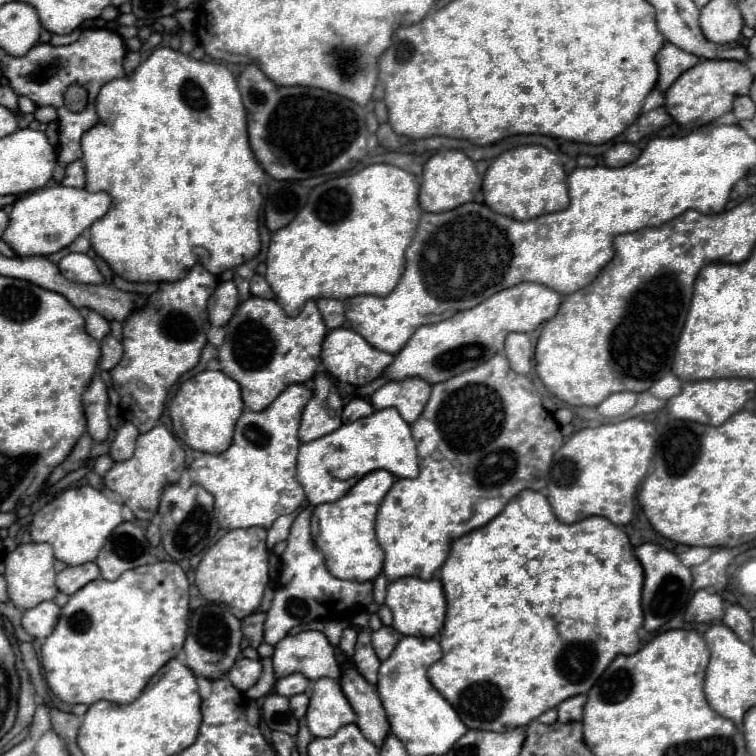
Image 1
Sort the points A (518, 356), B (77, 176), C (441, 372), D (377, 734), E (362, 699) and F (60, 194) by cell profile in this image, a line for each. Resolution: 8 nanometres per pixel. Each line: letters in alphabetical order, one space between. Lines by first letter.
A
B
C
D E
F

